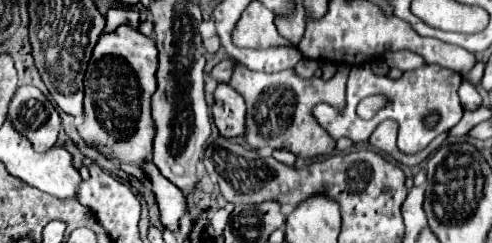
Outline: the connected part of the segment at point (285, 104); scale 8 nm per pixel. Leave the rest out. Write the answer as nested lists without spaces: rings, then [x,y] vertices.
[[[241,63],[233,67],[229,85],[239,91],[247,101],[247,143],[253,149],[271,147],[271,149],[289,149],[299,157],[327,155],[335,151],[335,139],[319,127],[313,117],[313,107],[317,103],[331,104],[341,111],[346,103],[347,73],[350,66],[339,64],[337,75],[331,81],[313,76],[311,79],[299,77],[293,69],[259,75],[257,71],[245,69]]]

